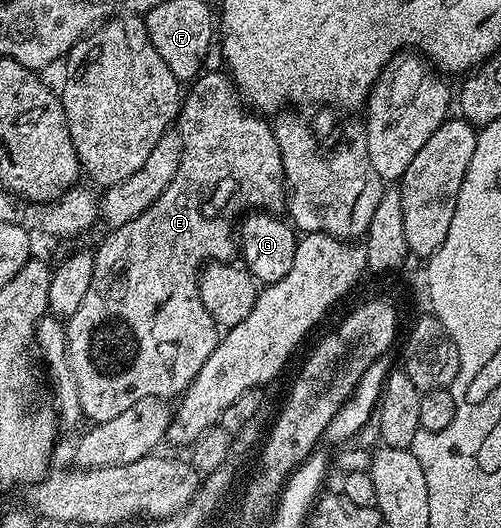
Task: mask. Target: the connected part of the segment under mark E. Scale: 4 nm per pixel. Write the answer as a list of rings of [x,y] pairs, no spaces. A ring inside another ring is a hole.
[[[204,70],[188,86],[192,86],[188,91],[186,88],[177,116],[181,154],[173,181],[169,181],[169,185],[161,193],[161,197],[157,197],[157,201],[153,201],[153,205],[149,205],[149,209],[145,209],[145,213],[141,213],[125,225],[114,228],[110,232],[111,236],[99,248],[94,248],[93,281],[89,281],[89,290],[86,291],[85,298],[81,300],[77,313],[73,313],[73,317],[66,320],[67,360],[71,366],[71,378],[75,379],[77,383],[77,397],[81,397],[81,409],[84,416],[88,420],[91,419],[92,424],[110,421],[113,417],[124,413],[125,409],[129,409],[130,406],[136,405],[146,398],[159,398],[167,401],[171,399],[170,395],[182,396],[189,384],[197,377],[197,373],[201,373],[201,365],[205,365],[205,361],[209,361],[209,353],[213,353],[213,349],[221,338],[220,328],[214,318],[210,316],[209,310],[202,304],[201,293],[198,289],[201,268],[212,261],[231,263],[237,255],[237,224],[240,220],[256,209],[275,209],[271,207],[277,206],[278,203],[280,206],[284,202],[283,154],[275,140],[272,124],[270,122],[262,123],[259,120],[262,118],[254,110],[244,106],[234,82],[222,70],[219,71]]]

